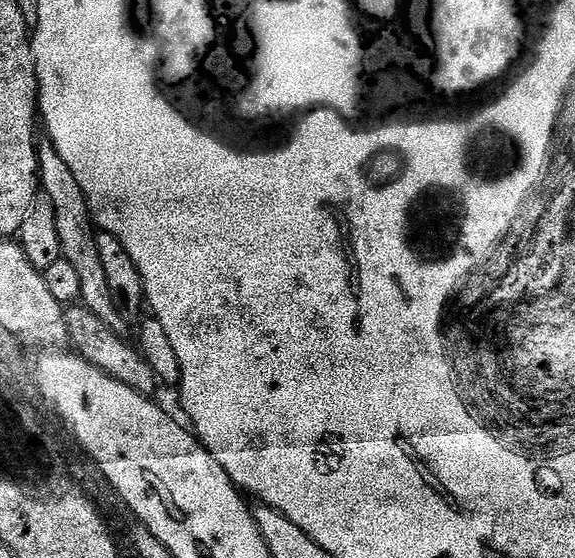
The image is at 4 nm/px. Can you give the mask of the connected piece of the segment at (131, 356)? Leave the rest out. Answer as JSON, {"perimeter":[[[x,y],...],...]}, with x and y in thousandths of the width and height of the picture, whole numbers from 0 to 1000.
{"perimeter":[[[123,547],[113,556],[113,590],[122,620],[143,643],[155,647],[169,661],[190,668],[190,676],[210,683],[210,690],[224,690],[224,697],[238,704],[257,711],[271,706],[268,701],[270,694],[273,695],[273,681],[259,647],[252,647],[252,640],[233,613],[219,615],[223,609],[216,602],[197,597],[197,590],[190,590],[190,582],[176,575],[176,568],[162,568],[162,561],[155,561],[151,550]]]}

